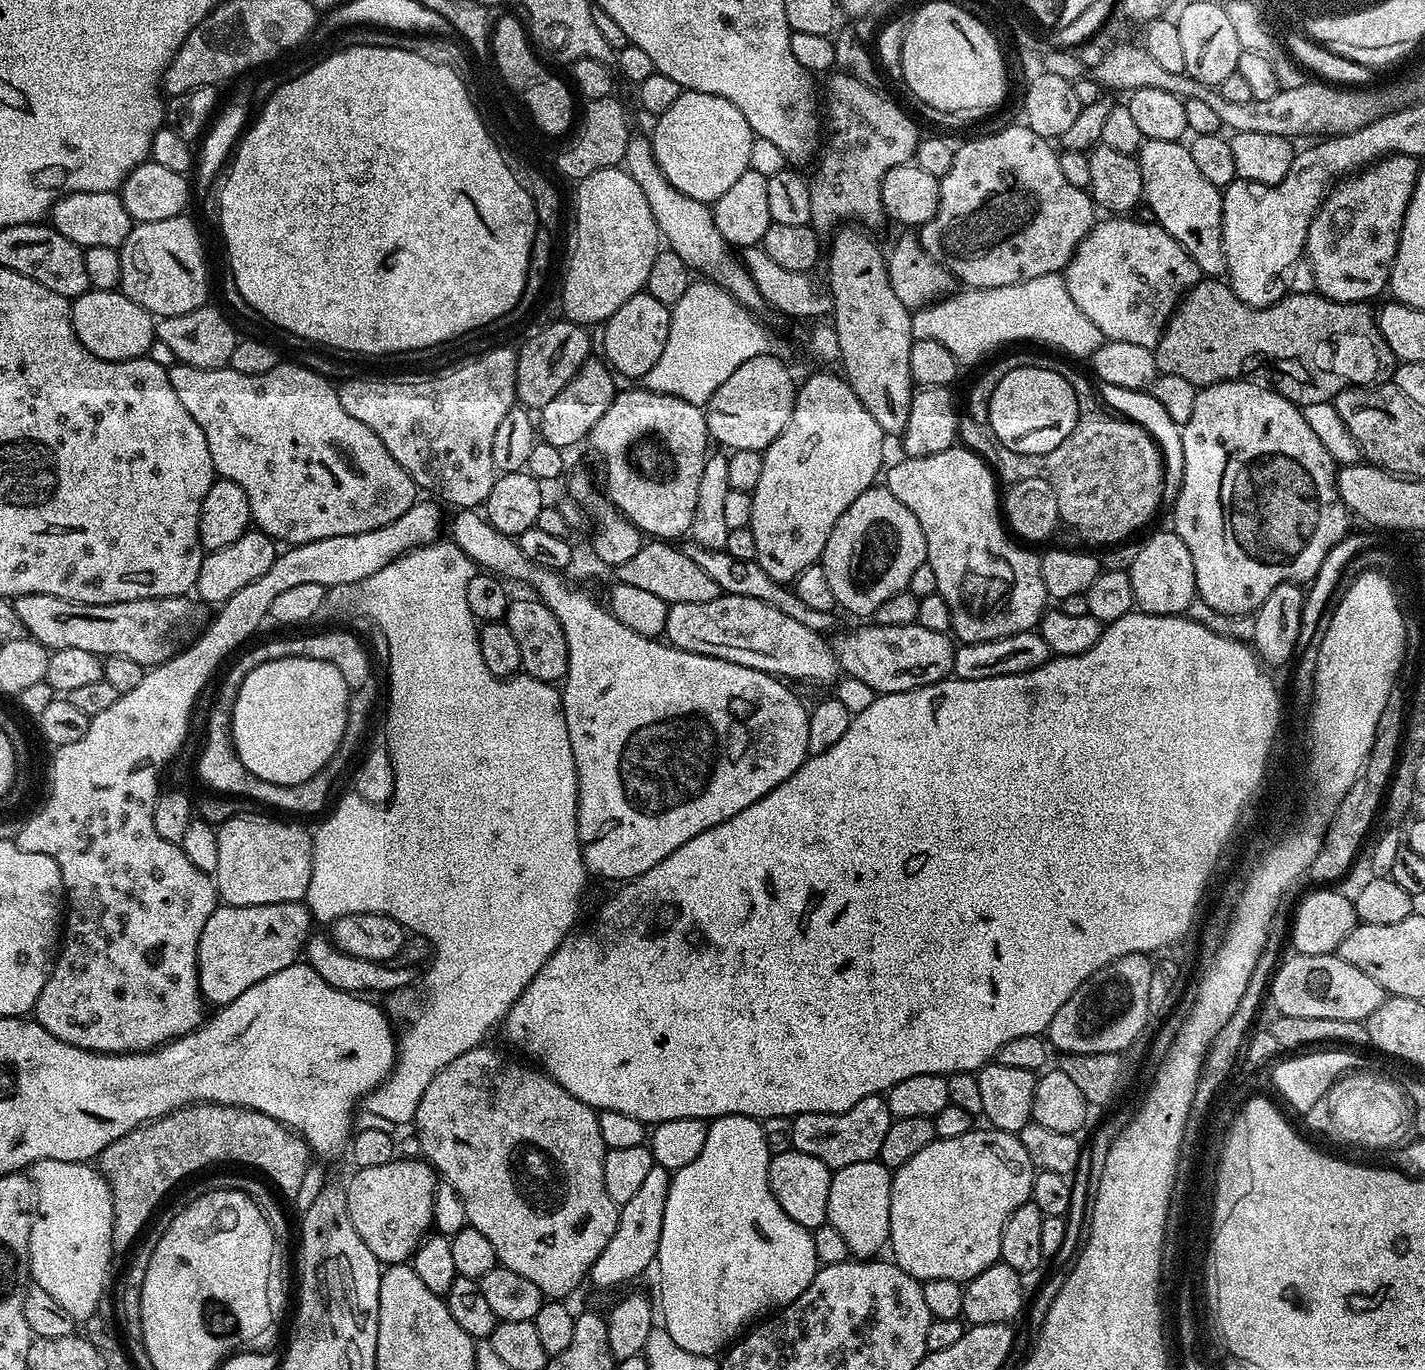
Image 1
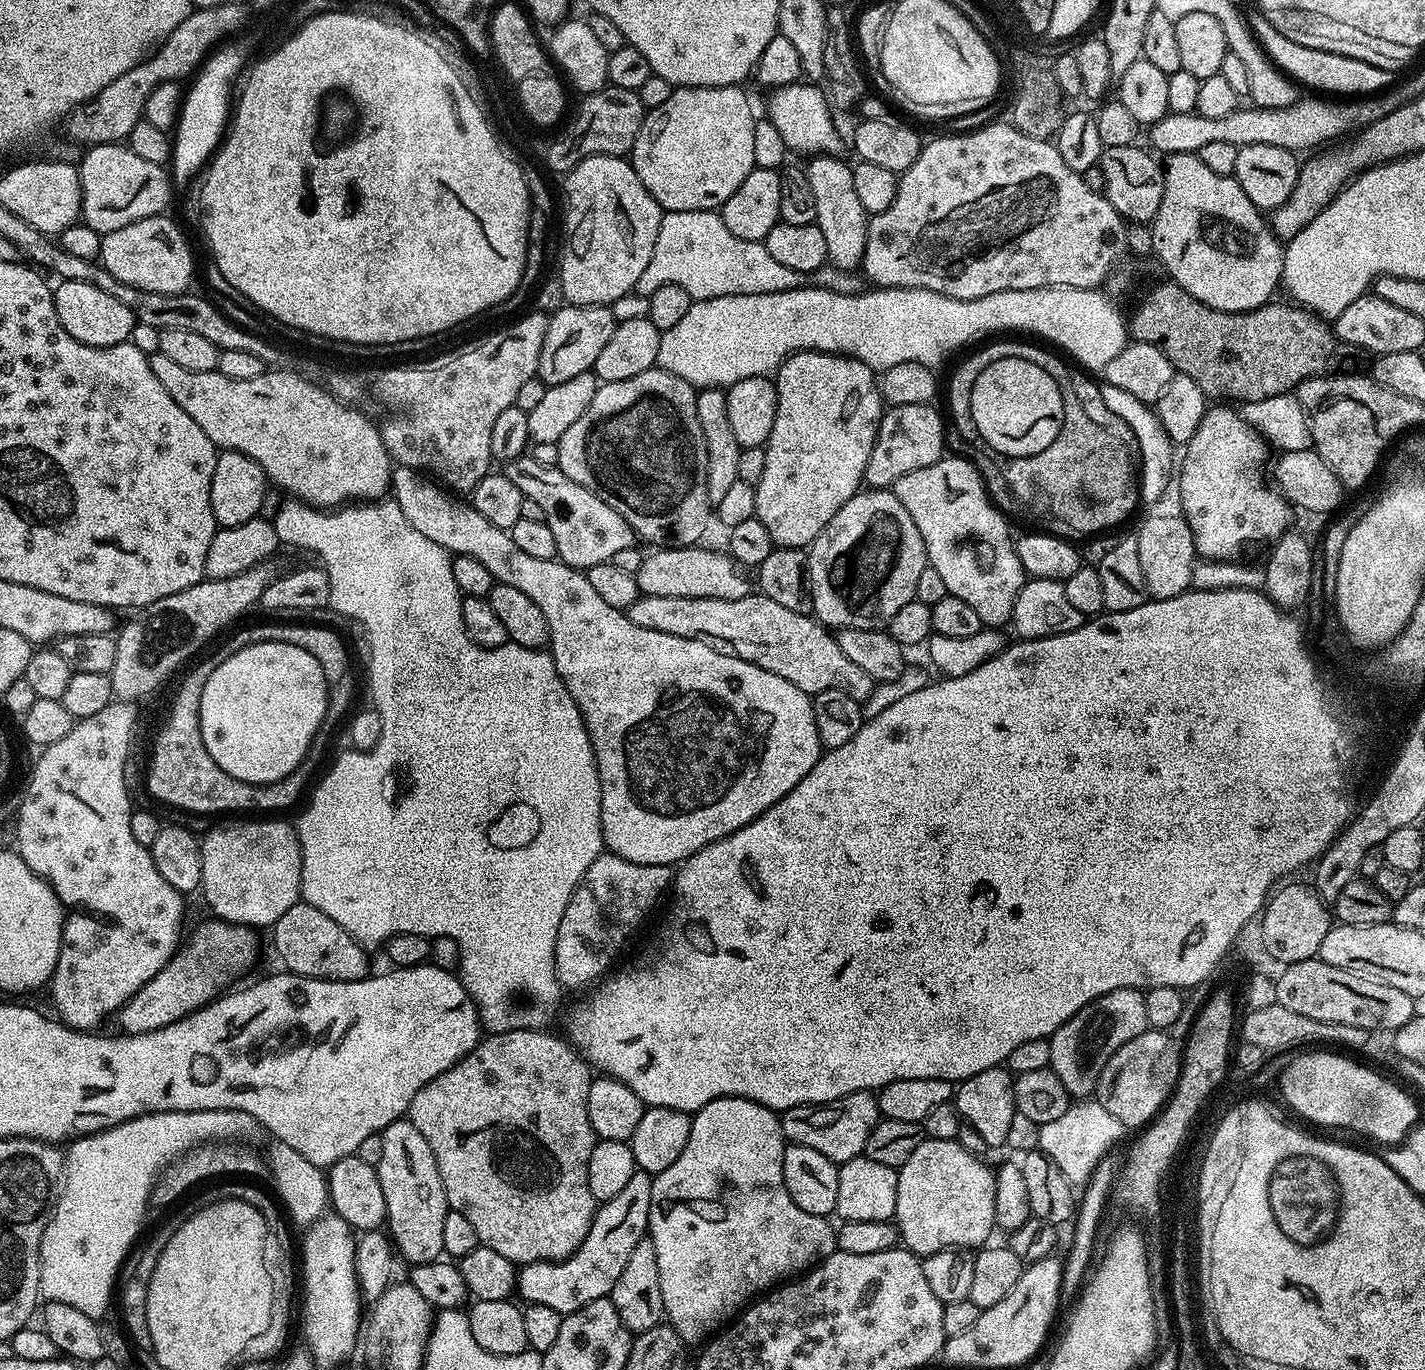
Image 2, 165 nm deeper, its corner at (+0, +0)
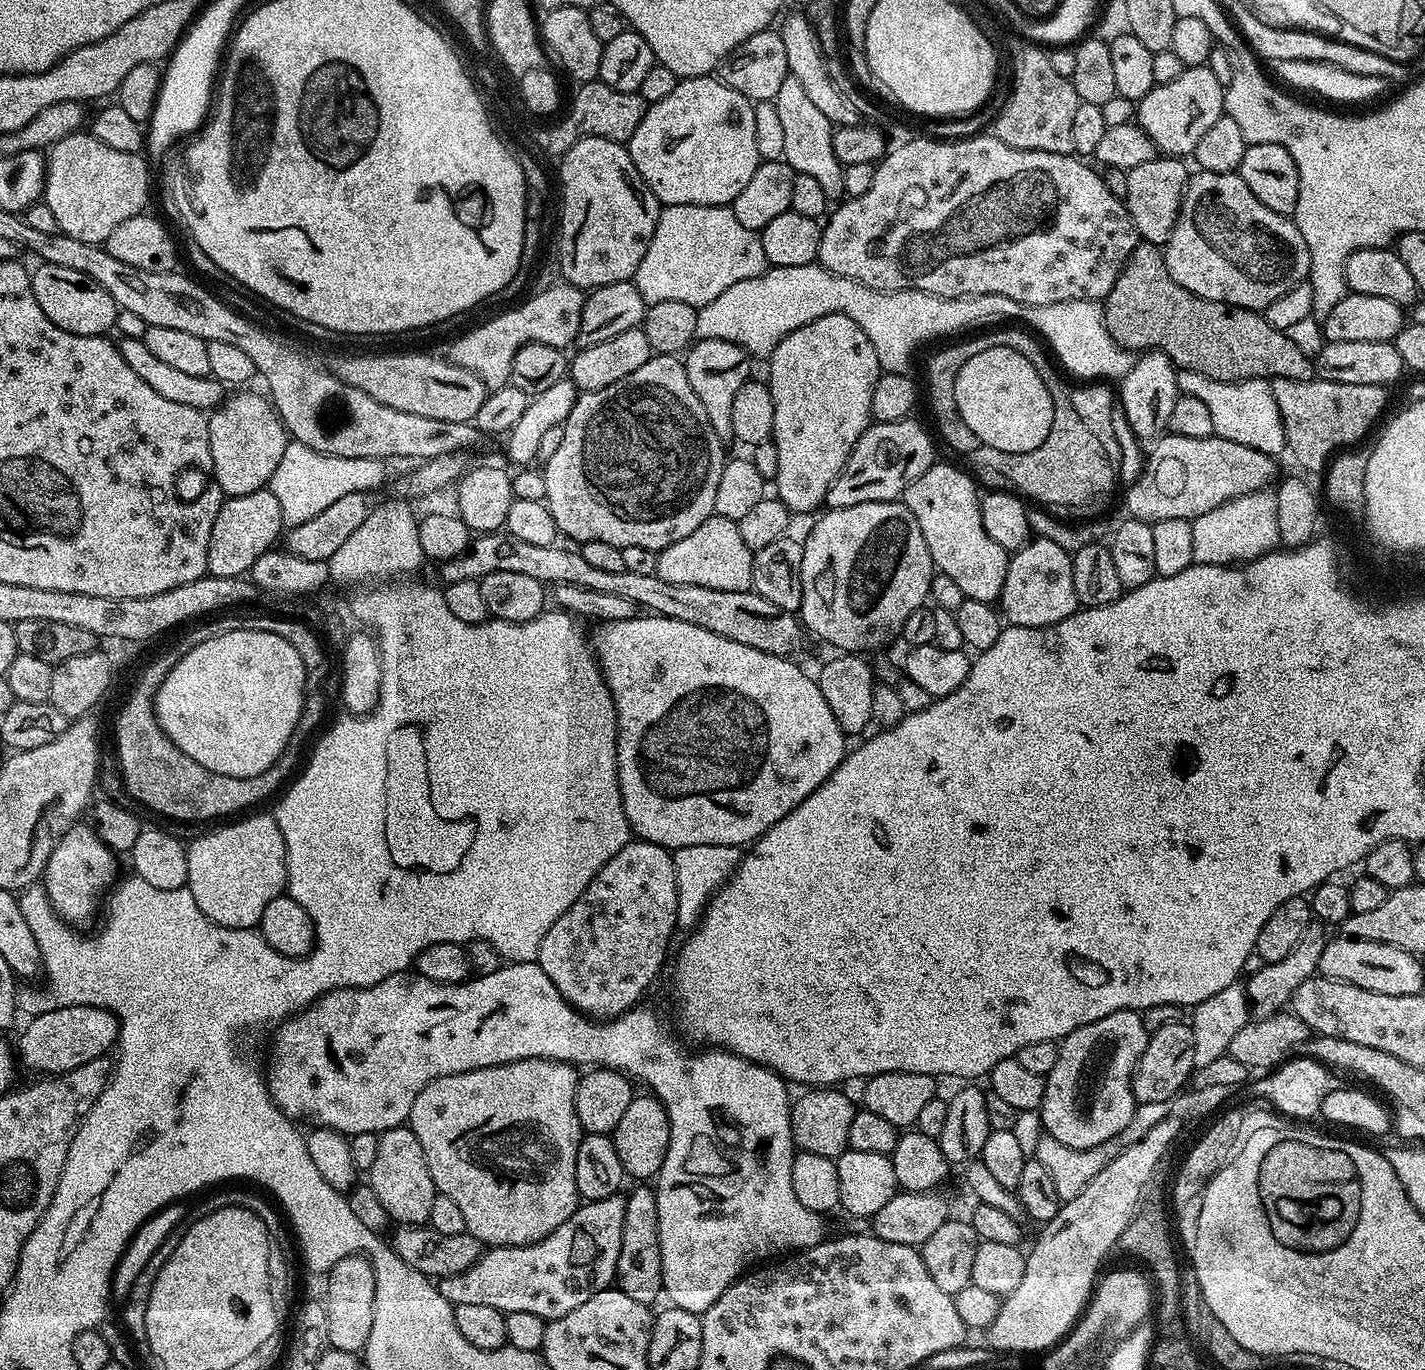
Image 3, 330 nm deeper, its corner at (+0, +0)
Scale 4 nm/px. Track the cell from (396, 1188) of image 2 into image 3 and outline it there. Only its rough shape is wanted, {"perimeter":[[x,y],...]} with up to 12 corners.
{"perimeter":[[407,1126],[379,1137],[368,1183],[393,1223],[421,1227],[438,1195]]}

